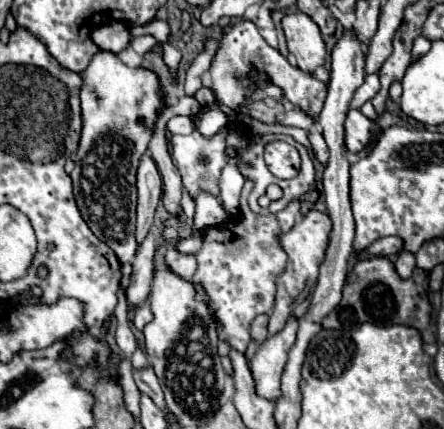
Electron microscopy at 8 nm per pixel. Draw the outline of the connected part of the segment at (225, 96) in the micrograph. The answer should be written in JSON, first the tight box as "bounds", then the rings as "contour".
{"bounds":[210,19,328,115],"contour":[[[240,19],[220,41],[220,49],[212,61],[210,67],[210,81],[212,81],[212,91],[216,93],[216,101],[222,105],[228,105],[230,109],[238,111],[238,113],[246,113],[240,103],[244,99],[244,89],[246,89],[246,75],[250,71],[250,65],[262,69],[268,73],[268,77],[274,81],[274,85],[284,89],[284,97],[288,101],[292,101],[294,105],[298,105],[302,111],[310,113],[310,115],[318,115],[322,111],[324,99],[326,99],[326,89],[328,85],[320,79],[316,79],[312,73],[302,71],[300,67],[292,67],[288,63],[288,59],[274,47],[270,47],[264,37],[260,35],[258,27],[248,21],[248,19]]]}

